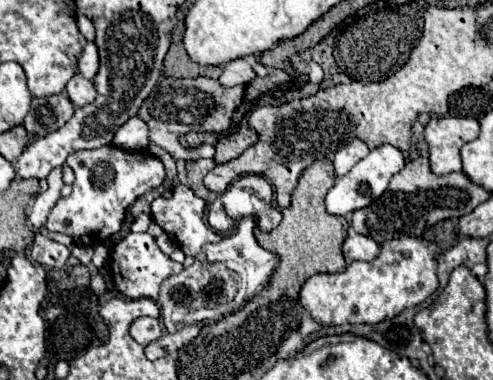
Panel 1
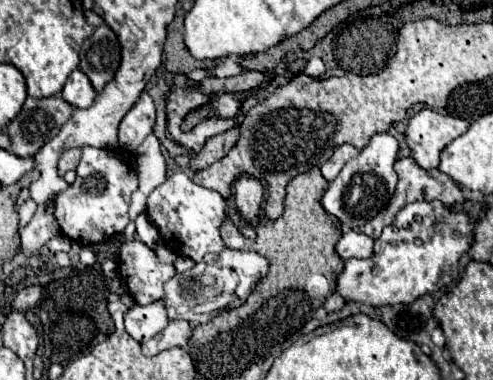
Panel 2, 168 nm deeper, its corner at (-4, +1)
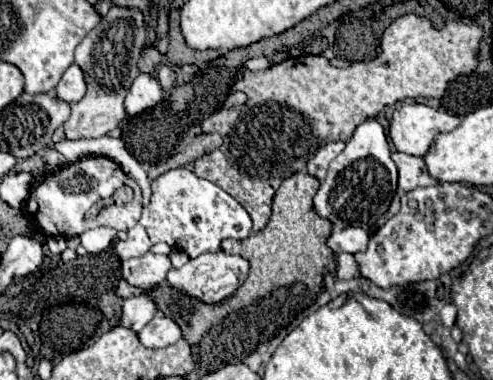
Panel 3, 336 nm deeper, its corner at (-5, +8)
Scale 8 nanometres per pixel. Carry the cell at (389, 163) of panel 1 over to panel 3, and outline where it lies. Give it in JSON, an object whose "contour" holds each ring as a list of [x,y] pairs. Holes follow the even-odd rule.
{"contour":[[[377,120],[361,122],[347,140],[343,152],[329,164],[327,178],[321,182],[313,198],[313,210],[327,218],[335,228],[369,228],[377,218],[385,216],[397,190],[397,168],[391,160],[389,142]]]}

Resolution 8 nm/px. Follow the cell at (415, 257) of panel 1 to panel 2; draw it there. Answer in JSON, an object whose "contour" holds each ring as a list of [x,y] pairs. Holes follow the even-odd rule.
{"contour":[[[416,201],[406,205],[392,225],[384,227],[382,235],[374,243],[374,255],[370,259],[348,259],[344,271],[336,279],[336,293],[346,303],[364,303],[372,307],[384,305],[408,305],[426,293],[434,293],[458,277],[458,261],[472,245],[472,221],[466,213],[456,213],[444,207],[440,201]]]}

